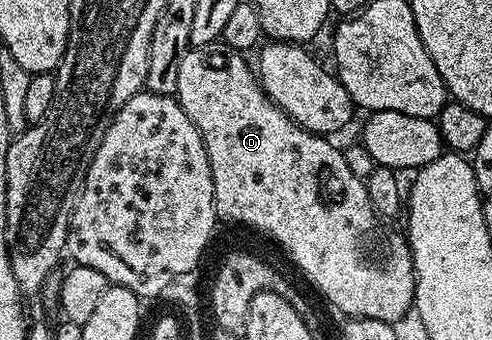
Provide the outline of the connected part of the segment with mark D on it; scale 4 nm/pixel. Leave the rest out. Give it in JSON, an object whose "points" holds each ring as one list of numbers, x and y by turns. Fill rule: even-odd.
{"points":[[215,44,203,47,189,48,188,54,183,57,178,67,178,87,174,94,177,101,186,111,186,115,194,123,194,127,200,133,200,138,204,141,206,155,210,163,212,172,212,182,214,183,214,199,216,200,216,211,221,218,228,221,237,221,240,225,253,225,256,229,261,229,264,233,269,233,286,252,292,256,292,261,308,276,308,281,333,305,336,309,344,312,345,318,365,317,366,319,382,319,383,321,396,322,409,310,413,308,416,299,416,268,412,262,412,246,408,244,405,234,391,233,387,229,385,222,381,220,376,212,376,208,370,203,370,195,366,191,364,181,346,167,346,159,343,152,331,145,327,136,306,131,300,125,287,117,267,95,264,88,260,86,257,74,250,66,244,62,245,54,235,49,227,47,217,47]]}

